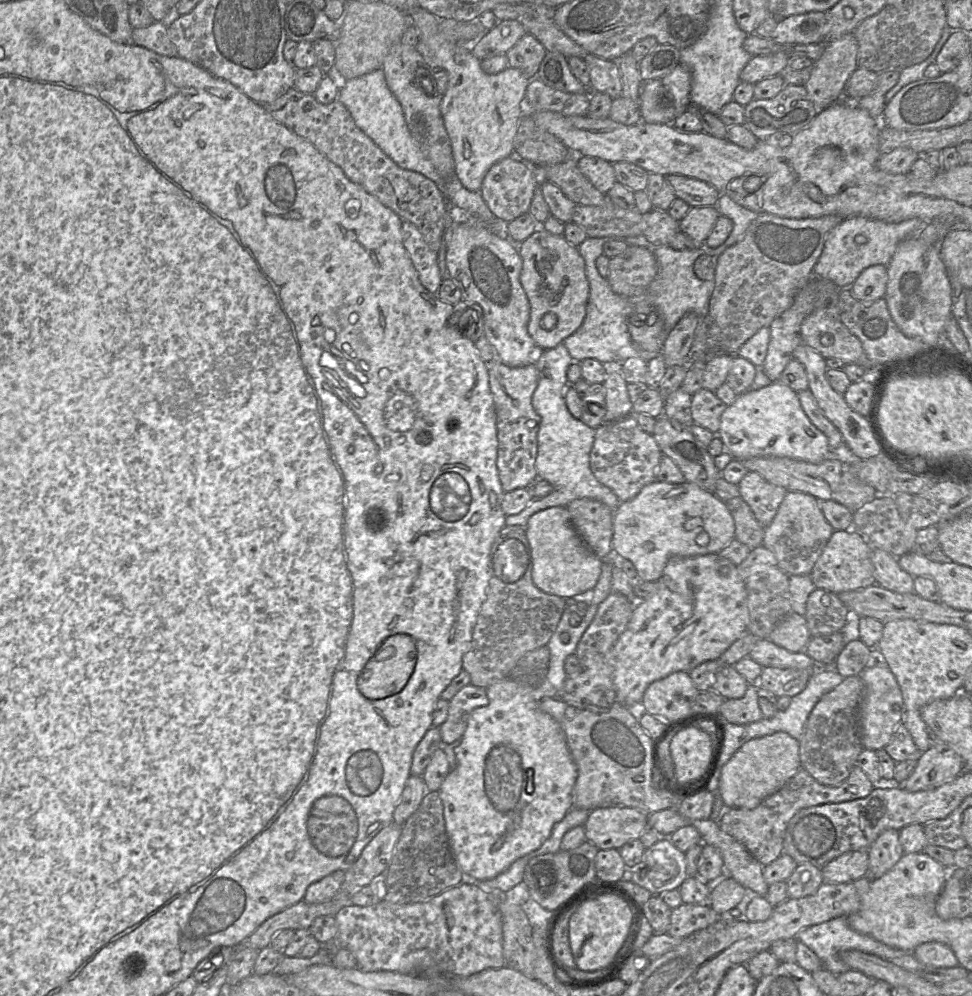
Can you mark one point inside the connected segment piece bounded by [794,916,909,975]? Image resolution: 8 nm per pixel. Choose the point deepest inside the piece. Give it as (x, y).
(827, 939)

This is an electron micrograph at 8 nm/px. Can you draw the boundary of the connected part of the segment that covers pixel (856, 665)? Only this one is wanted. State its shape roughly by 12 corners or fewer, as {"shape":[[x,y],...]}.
{"shape":[[849,635],[833,667],[844,678],[858,676],[875,649]]}

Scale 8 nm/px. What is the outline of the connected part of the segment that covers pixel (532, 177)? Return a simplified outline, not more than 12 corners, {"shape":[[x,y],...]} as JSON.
{"shape":[[506,157],[487,171],[479,193],[497,219],[527,213],[539,170]]}

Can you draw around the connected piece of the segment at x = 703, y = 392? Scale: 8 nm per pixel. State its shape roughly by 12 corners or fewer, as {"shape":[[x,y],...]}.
{"shape":[[700,389],[691,400],[693,422],[717,435],[727,405]]}

